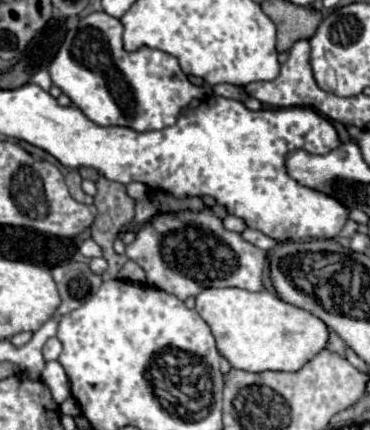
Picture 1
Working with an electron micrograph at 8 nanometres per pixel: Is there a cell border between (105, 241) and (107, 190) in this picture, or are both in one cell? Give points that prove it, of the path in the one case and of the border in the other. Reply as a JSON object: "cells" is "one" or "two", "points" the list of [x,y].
{"cells":"one","points":[[113,216]]}

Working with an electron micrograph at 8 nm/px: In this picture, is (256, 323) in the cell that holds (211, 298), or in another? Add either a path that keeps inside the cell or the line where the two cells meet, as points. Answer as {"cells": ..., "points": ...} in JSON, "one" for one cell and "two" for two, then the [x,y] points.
{"cells":"one","points":[[228,311]]}

